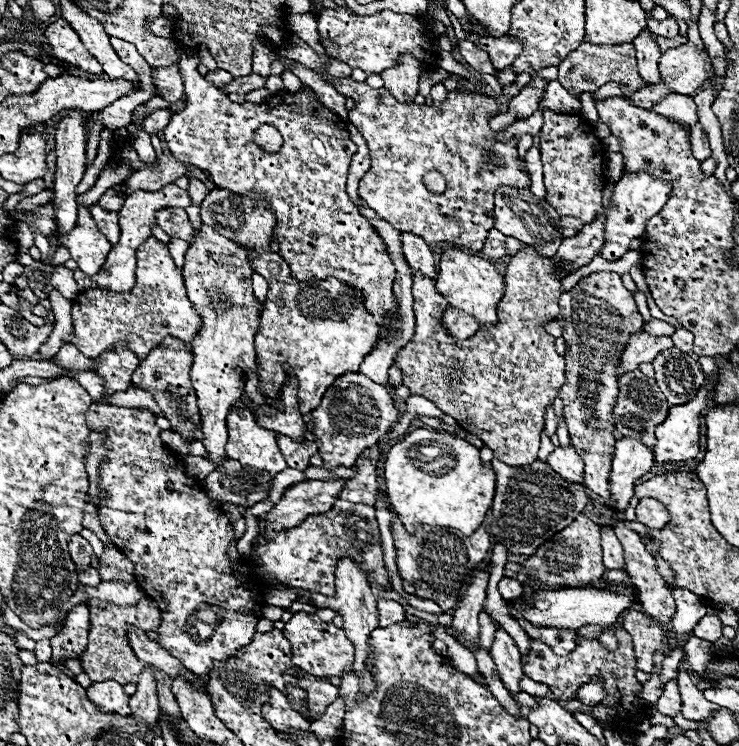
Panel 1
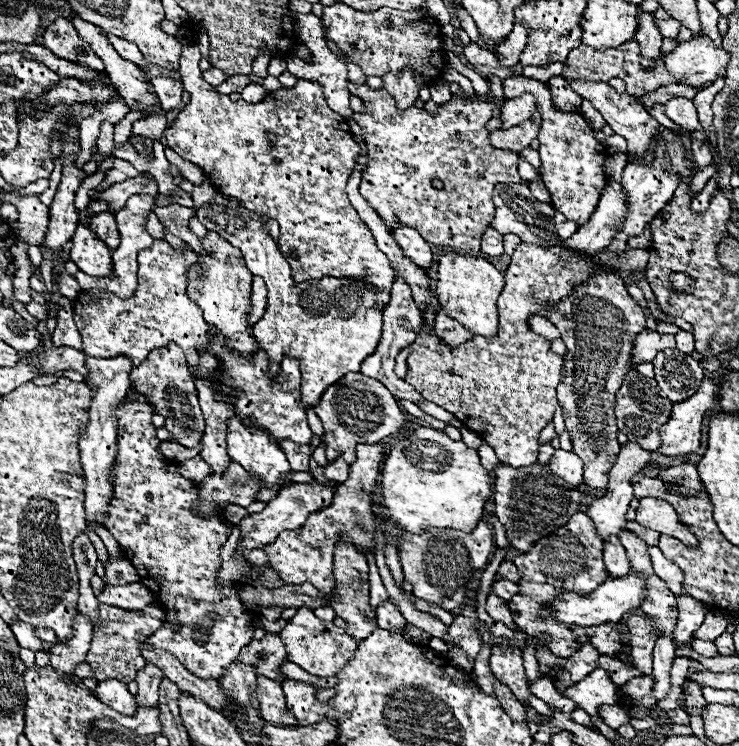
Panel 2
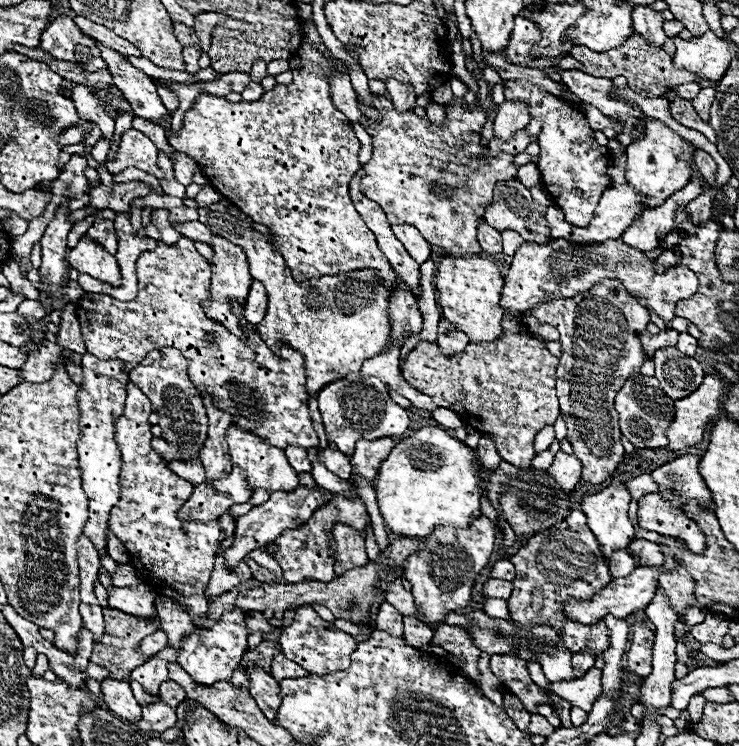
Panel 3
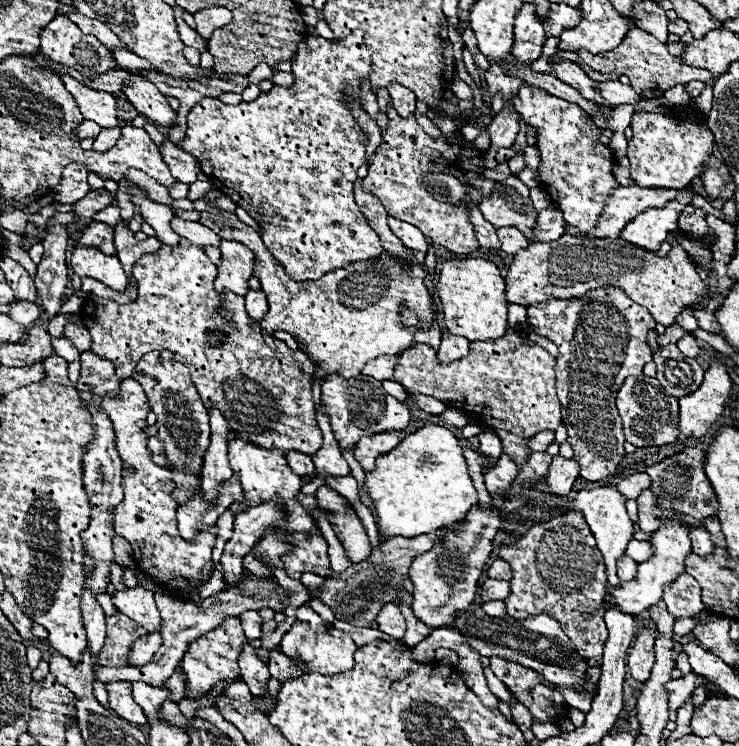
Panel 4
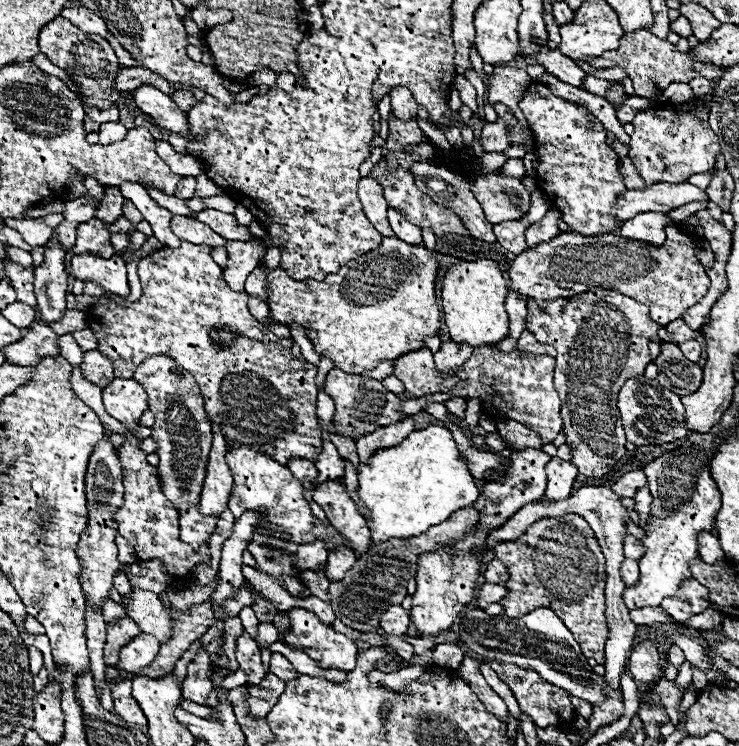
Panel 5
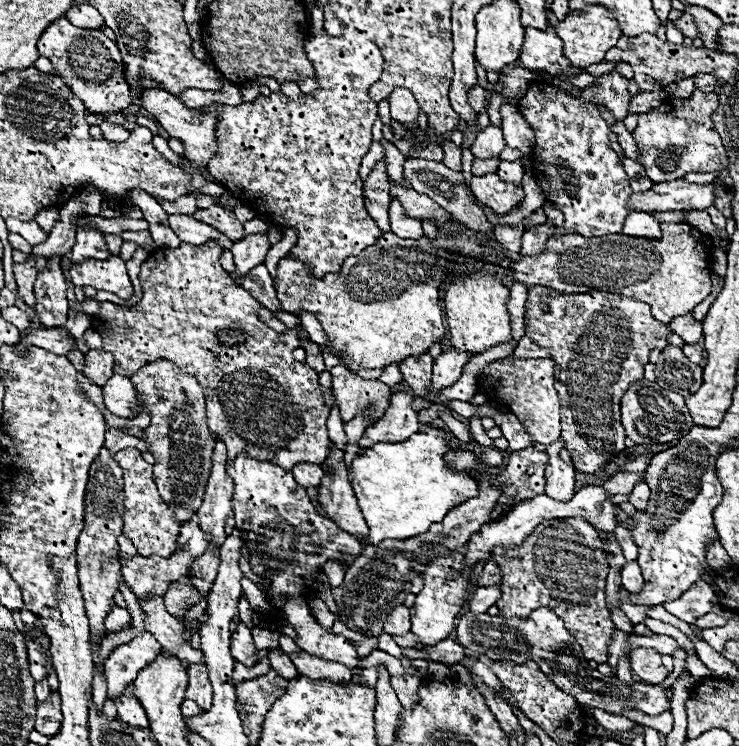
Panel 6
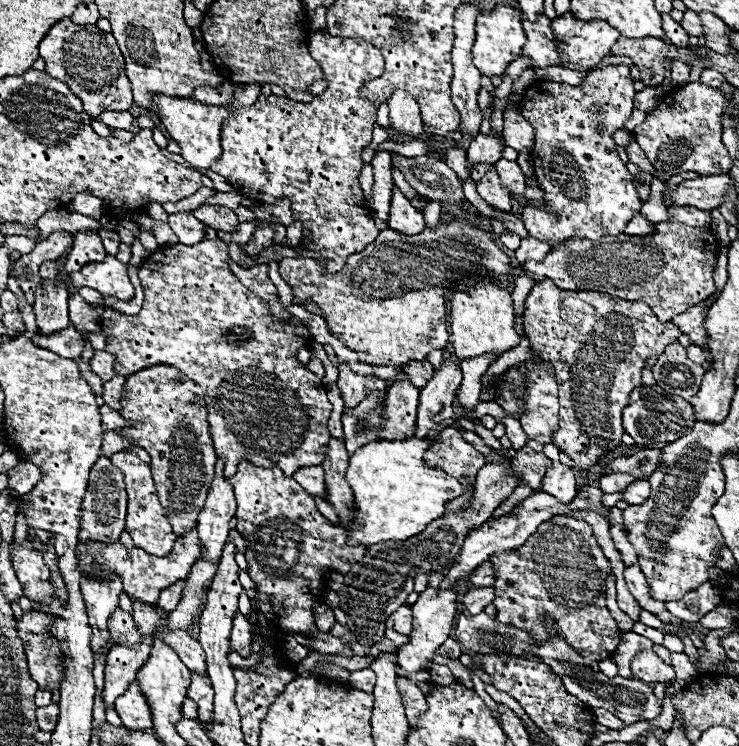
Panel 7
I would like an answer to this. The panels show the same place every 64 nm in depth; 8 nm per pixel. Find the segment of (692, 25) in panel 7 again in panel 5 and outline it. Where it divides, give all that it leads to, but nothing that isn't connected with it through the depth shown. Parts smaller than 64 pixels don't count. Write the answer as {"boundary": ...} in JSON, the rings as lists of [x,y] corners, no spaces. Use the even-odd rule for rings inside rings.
{"boundary":[[[680,16],[680,18],[674,20],[674,22],[670,22],[670,30],[676,32],[678,36],[682,36],[682,38],[692,36],[692,26],[690,26],[690,22],[688,22],[684,16]]]}

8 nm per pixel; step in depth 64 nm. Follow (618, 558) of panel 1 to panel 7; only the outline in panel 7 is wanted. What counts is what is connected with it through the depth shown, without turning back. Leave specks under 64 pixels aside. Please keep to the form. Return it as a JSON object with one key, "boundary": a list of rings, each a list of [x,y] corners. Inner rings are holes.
{"boundary":[[[638,564],[626,566],[624,578],[626,578],[628,590],[632,592],[632,596],[638,600],[638,604],[640,604],[644,610],[648,610],[648,612],[652,612],[652,614],[658,614],[658,612],[666,610],[664,602],[660,602],[660,606],[650,606],[650,602],[652,602],[652,600],[650,600],[650,588],[648,588],[646,578],[644,578],[644,574],[642,574],[642,570],[640,570]]]}

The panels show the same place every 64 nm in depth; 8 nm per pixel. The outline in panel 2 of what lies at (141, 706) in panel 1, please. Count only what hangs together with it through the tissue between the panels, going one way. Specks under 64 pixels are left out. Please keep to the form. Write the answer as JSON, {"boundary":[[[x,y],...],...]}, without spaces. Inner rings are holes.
{"boundary":[[[146,664],[138,674],[136,674],[136,682],[138,682],[138,694],[136,694],[136,706],[142,708],[156,708],[158,706],[158,684],[164,678],[162,670],[158,670],[152,664]]]}

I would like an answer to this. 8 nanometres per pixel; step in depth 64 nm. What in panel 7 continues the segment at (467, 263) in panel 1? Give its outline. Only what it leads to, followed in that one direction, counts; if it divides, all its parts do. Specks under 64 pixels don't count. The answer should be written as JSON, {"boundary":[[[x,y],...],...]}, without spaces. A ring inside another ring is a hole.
{"boundary":[[[478,282],[474,286],[458,286],[450,296],[450,328],[454,354],[460,360],[470,360],[486,352],[506,352],[516,348],[520,336],[514,330],[514,310],[508,290],[492,282]]]}

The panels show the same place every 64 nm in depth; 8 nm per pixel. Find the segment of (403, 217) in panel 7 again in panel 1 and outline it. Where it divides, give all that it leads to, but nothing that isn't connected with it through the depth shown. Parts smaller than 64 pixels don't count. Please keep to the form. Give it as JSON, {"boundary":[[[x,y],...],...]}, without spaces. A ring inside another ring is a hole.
{"boundary":[[[402,232],[402,250],[414,272],[422,272],[422,276],[432,278],[432,280],[436,278],[434,256],[422,238],[410,232]]]}

